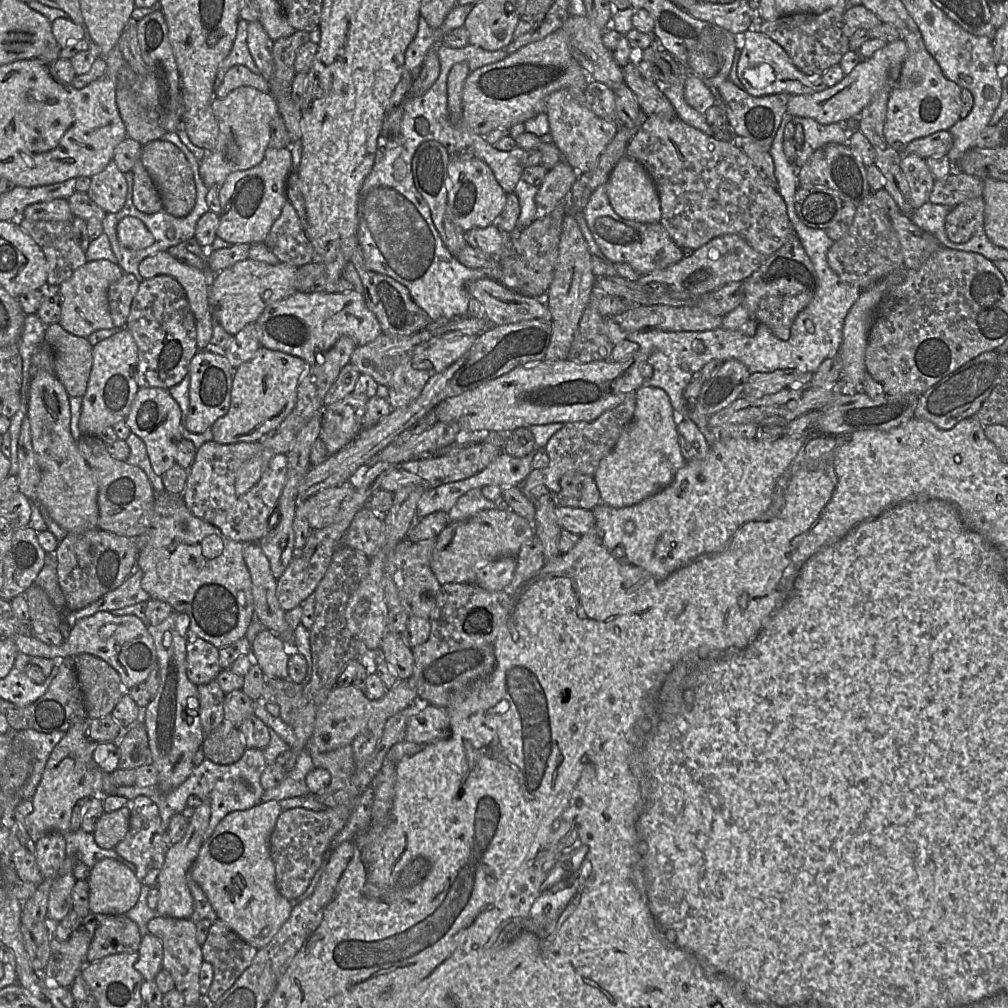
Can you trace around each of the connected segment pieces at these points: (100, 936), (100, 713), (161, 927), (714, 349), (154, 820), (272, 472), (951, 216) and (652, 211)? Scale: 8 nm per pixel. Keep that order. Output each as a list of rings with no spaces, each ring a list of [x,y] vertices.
[[[107,915],[95,931],[87,960],[92,963],[113,954],[138,952],[141,939],[138,925],[128,916]]]
[[[79,654],[73,660],[87,716],[96,719],[110,715],[125,693],[118,672],[90,654]]]
[[[158,916],[149,921],[148,930],[158,937],[163,944],[163,968],[172,975],[175,988],[184,996],[185,1004],[197,1006],[201,1001],[199,980],[204,958],[202,946],[196,937],[196,923],[190,919]]]
[[[787,114],[783,116],[769,153],[775,166],[777,191],[785,201],[788,218],[814,266],[818,284],[811,302],[796,316],[791,326],[790,337],[781,340],[764,324],[758,324],[756,333],[752,336],[719,327],[705,331],[636,331],[626,337],[627,340],[638,344],[640,348],[650,351],[647,360],[653,366],[653,375],[645,381],[645,384],[662,388],[669,396],[676,414],[692,419],[710,446],[717,442],[717,429],[710,427],[708,423],[710,416],[699,413],[695,406],[691,407],[683,395],[693,374],[713,359],[723,362],[731,359],[738,360],[746,365],[751,374],[772,372],[777,369],[797,369],[801,372],[814,373],[825,359],[839,353],[845,318],[862,292],[859,287],[842,281],[828,265],[827,252],[834,241],[828,237],[826,230],[810,228],[797,216],[795,194],[799,187],[799,169],[796,169],[786,158],[783,151],[784,129],[791,118]]]
[[[146,796],[129,801],[130,826],[125,838],[114,848],[124,859],[136,867],[136,876],[142,885],[155,886],[163,867],[166,854],[171,847],[167,830],[163,827],[157,805]]]
[[[210,440],[197,449],[187,471],[182,497],[188,510],[236,542],[258,543],[269,532],[269,519],[286,482],[288,458],[285,454],[277,454],[270,460],[257,484],[243,495],[236,494],[234,484],[239,469],[259,449],[260,441],[220,444]]]
[[[976,197],[953,206],[945,218],[945,231],[954,243],[967,242],[977,230],[984,227],[984,199]]]
[[[626,155],[620,158],[606,182],[606,192],[613,210],[622,218],[641,223],[661,220],[661,203],[654,182],[638,161]]]

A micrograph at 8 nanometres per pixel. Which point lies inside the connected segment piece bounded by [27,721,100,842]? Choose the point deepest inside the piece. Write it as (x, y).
(69, 775)

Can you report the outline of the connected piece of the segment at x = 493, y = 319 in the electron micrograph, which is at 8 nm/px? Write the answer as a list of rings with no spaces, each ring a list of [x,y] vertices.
[[[486,276],[465,285],[471,297],[483,306],[486,318],[492,325],[514,324],[527,320],[551,321],[545,303],[534,297],[524,296]]]

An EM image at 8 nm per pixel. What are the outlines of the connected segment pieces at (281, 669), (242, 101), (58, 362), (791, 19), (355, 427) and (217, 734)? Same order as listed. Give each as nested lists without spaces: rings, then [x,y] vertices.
[[[262,630],[251,643],[251,654],[263,674],[269,677],[288,679],[288,645],[275,633]]]
[[[239,87],[225,98],[214,98],[212,111],[217,119],[219,133],[215,148],[200,162],[199,173],[207,188],[220,187],[234,172],[244,171],[260,164],[270,141],[270,123],[278,115],[278,107],[270,93],[253,87]]]
[[[59,323],[48,325],[44,341],[54,353],[54,373],[70,397],[83,397],[93,364],[92,348],[87,338],[75,336]]]
[[[832,9],[820,14],[794,13],[775,20],[763,20],[756,15],[755,19],[751,21],[751,27],[748,30],[760,31],[779,44],[786,51],[793,64],[807,76],[821,76],[827,68],[839,64],[843,55],[850,50],[849,37],[844,34],[843,13]]]
[[[352,392],[323,408],[320,438],[329,455],[348,445],[362,431],[368,400],[368,396]]]
[[[223,722],[205,736],[201,748],[206,759],[218,765],[230,765],[243,756],[247,747],[238,728]]]

